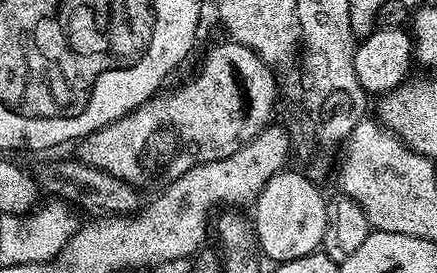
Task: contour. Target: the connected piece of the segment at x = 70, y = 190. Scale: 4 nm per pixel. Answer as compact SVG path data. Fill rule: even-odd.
M76 157L61 158L58 162L45 162L35 170L38 187L45 190L54 199L72 204L78 211L90 210L93 216L108 216L110 214L135 214L143 205L143 197L134 183L124 182L111 172L100 170L78 160Z

